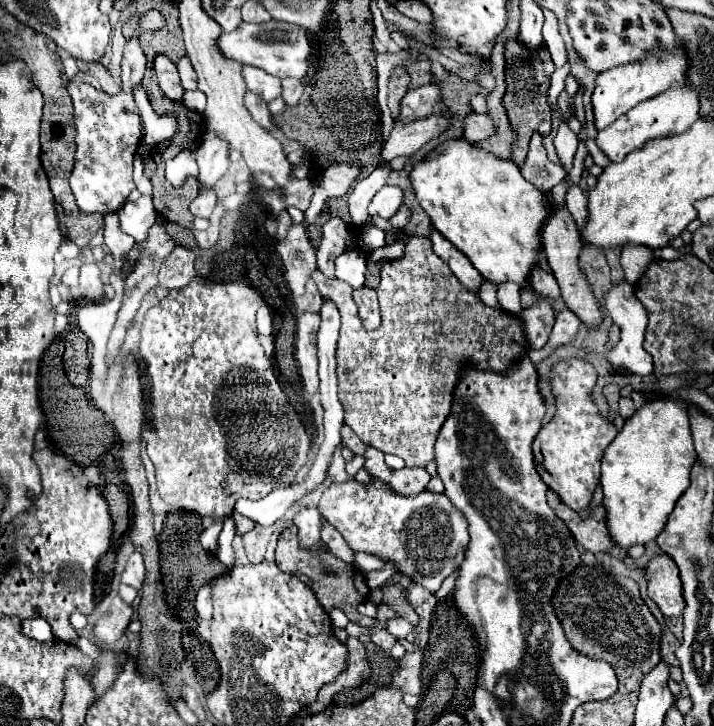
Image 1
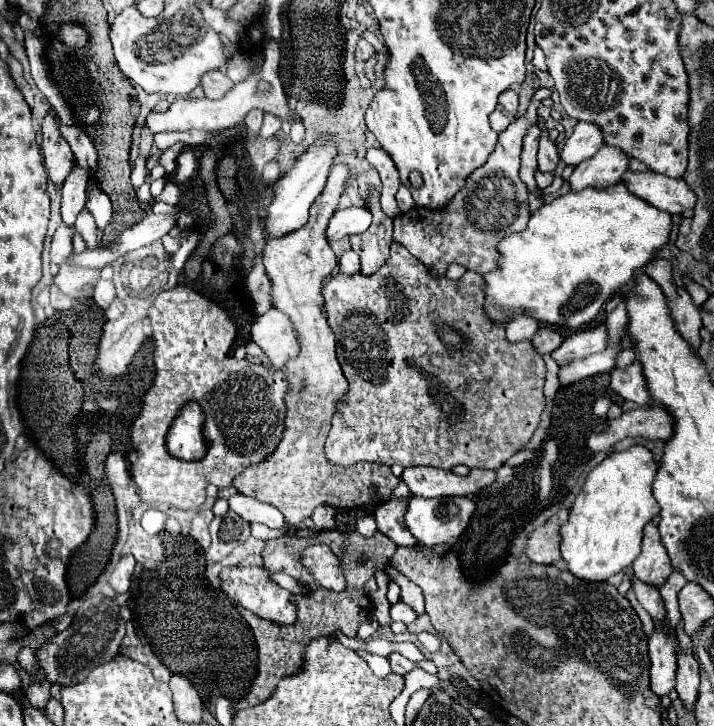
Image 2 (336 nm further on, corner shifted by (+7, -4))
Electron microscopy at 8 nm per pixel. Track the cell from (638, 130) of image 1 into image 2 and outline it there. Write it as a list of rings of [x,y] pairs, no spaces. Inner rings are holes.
[[[602,146],[592,158],[578,164],[568,178],[570,190],[578,192],[584,188],[598,188],[604,190],[620,182],[622,172],[628,170],[628,154],[612,146]]]

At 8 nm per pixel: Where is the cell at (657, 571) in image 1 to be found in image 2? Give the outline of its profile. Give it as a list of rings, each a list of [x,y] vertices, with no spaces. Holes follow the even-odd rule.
[[[648,522],[644,528],[642,552],[632,562],[632,570],[640,580],[652,586],[662,586],[672,572],[668,552],[660,540],[660,532],[654,522]]]

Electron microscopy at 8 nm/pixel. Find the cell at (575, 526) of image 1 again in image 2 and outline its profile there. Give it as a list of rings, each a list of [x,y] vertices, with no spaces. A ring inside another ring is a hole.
[[[560,510],[546,524],[536,528],[526,540],[526,556],[536,564],[554,564],[560,560],[558,528],[568,520],[568,510]]]

